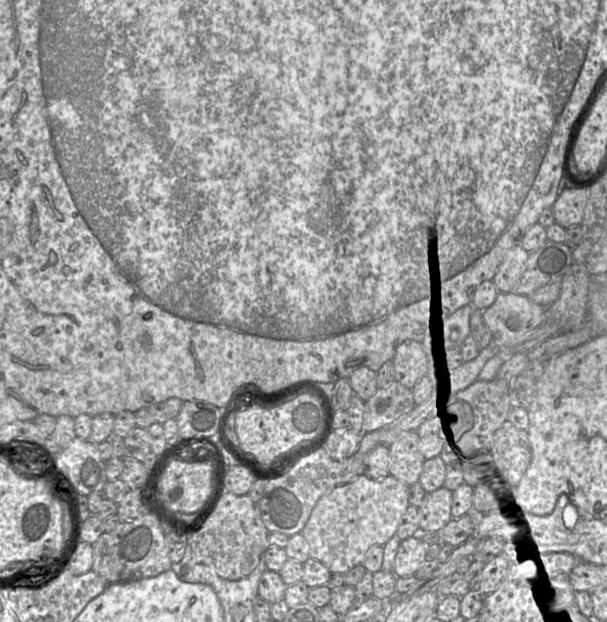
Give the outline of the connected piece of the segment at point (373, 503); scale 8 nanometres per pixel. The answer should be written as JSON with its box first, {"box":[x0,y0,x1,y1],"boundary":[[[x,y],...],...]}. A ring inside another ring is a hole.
{"box":[301,475,410,574],"boundary":[[[360,475],[349,483],[337,486],[323,495],[315,504],[301,535],[309,547],[309,556],[324,564],[332,574],[345,574],[362,565],[367,551],[373,546],[383,546],[396,534],[399,524],[410,506],[409,486],[389,475],[374,480]]]}

